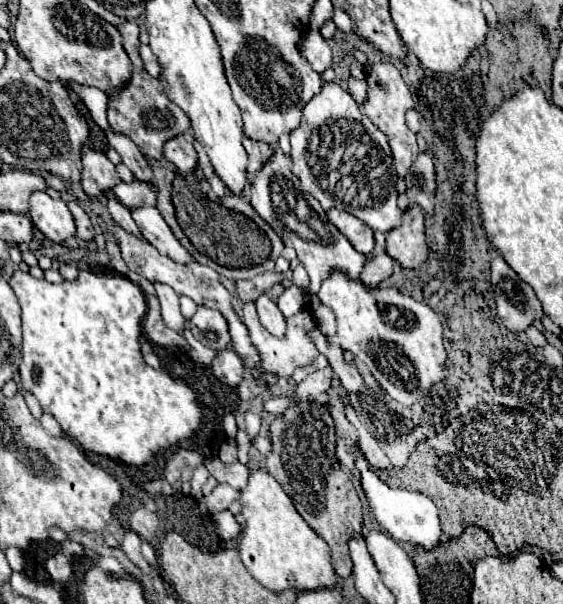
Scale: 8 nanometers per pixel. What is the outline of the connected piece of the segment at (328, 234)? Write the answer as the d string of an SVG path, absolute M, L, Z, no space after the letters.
M275 149L273 163L265 167L265 171L259 171L253 179L251 189L251 205L253 209L275 229L275 233L283 239L285 245L293 247L299 261L305 265L309 277L311 277L311 293L319 291L321 281L325 281L331 273L343 273L349 279L357 279L363 271L363 265L367 263L367 255L353 249L353 245L329 223L325 211L313 199L313 195L301 191L297 177L289 169L289 159L283 155L281 149Z

